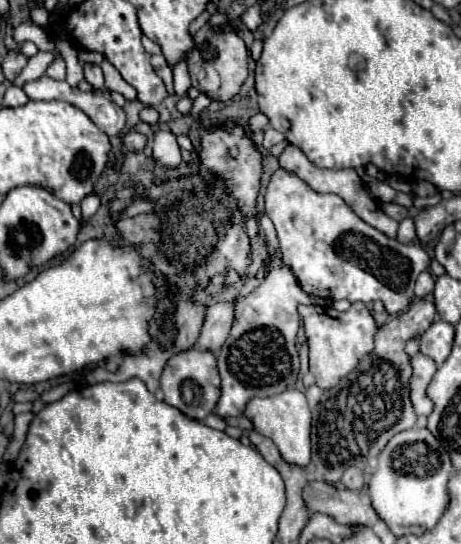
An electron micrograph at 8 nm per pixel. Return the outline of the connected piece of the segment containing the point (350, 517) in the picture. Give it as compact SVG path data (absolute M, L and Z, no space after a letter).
M309 482L303 488L303 500L305 500L305 506L307 506L307 510L311 514L319 512L319 514L331 516L339 524L365 524L365 526L369 526L375 520L379 520L375 510L371 508L371 504L365 504L363 498L357 492L353 492L353 490L337 490L333 484L327 484L327 482Z

